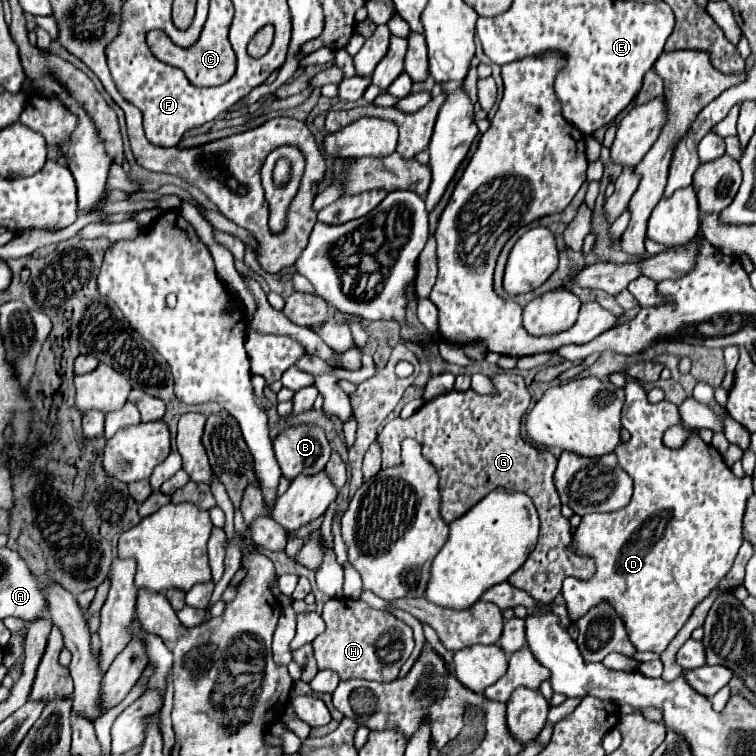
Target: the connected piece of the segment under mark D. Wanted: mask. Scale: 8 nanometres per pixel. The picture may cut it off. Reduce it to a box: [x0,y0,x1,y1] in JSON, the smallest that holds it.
[563,379,753,653]

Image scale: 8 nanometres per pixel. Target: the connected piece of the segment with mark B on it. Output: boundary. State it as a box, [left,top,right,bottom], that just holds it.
[273,425,331,479]

